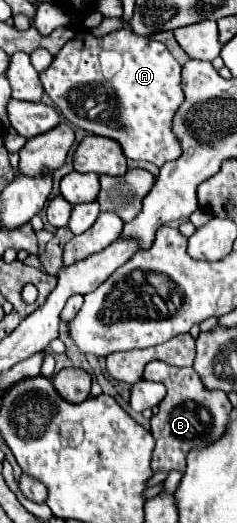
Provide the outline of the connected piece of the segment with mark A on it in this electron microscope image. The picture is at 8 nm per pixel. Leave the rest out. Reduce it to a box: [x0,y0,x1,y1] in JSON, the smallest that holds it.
[41,27,183,167]

